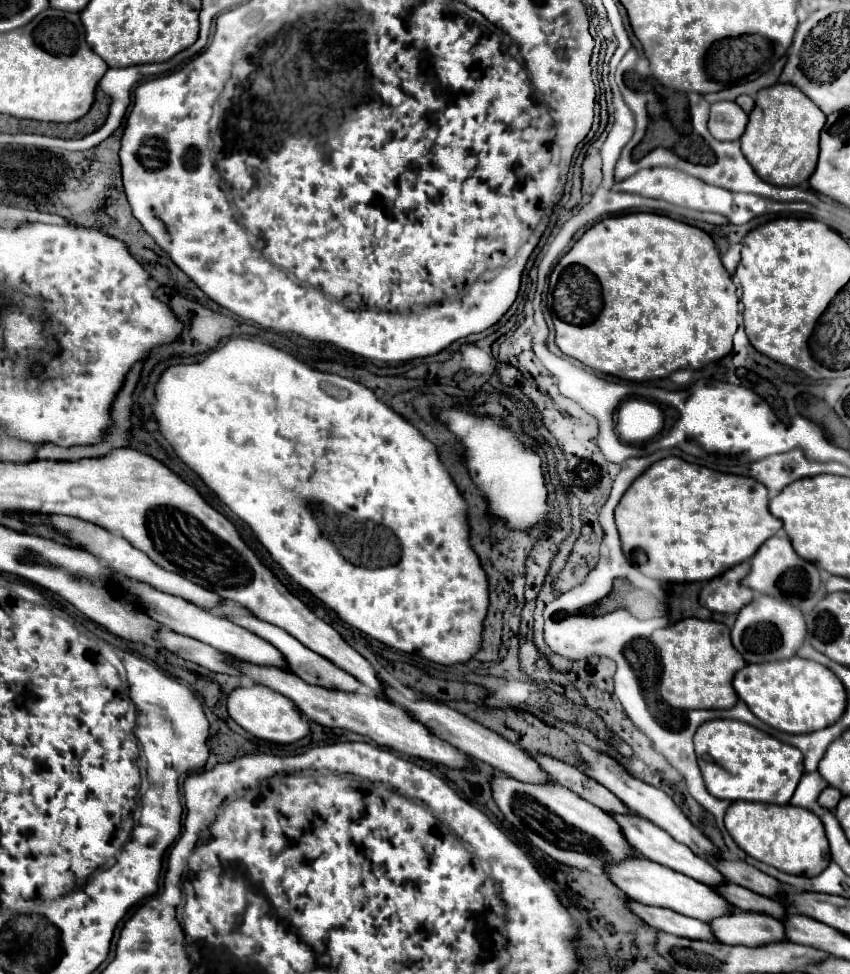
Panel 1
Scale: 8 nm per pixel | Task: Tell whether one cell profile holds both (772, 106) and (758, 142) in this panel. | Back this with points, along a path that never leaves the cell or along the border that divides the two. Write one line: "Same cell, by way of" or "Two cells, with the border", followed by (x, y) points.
Same cell, by way of (760, 140)

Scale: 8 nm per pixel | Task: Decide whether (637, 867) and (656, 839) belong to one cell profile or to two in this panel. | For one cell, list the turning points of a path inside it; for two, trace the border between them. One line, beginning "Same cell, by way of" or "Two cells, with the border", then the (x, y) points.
Two cells, with the border (635, 854), (659, 863), (664, 867), (669, 867), (675, 872), (683, 873), (692, 879), (696, 879), (696, 881), (700, 881), (700, 883), (712, 886)

